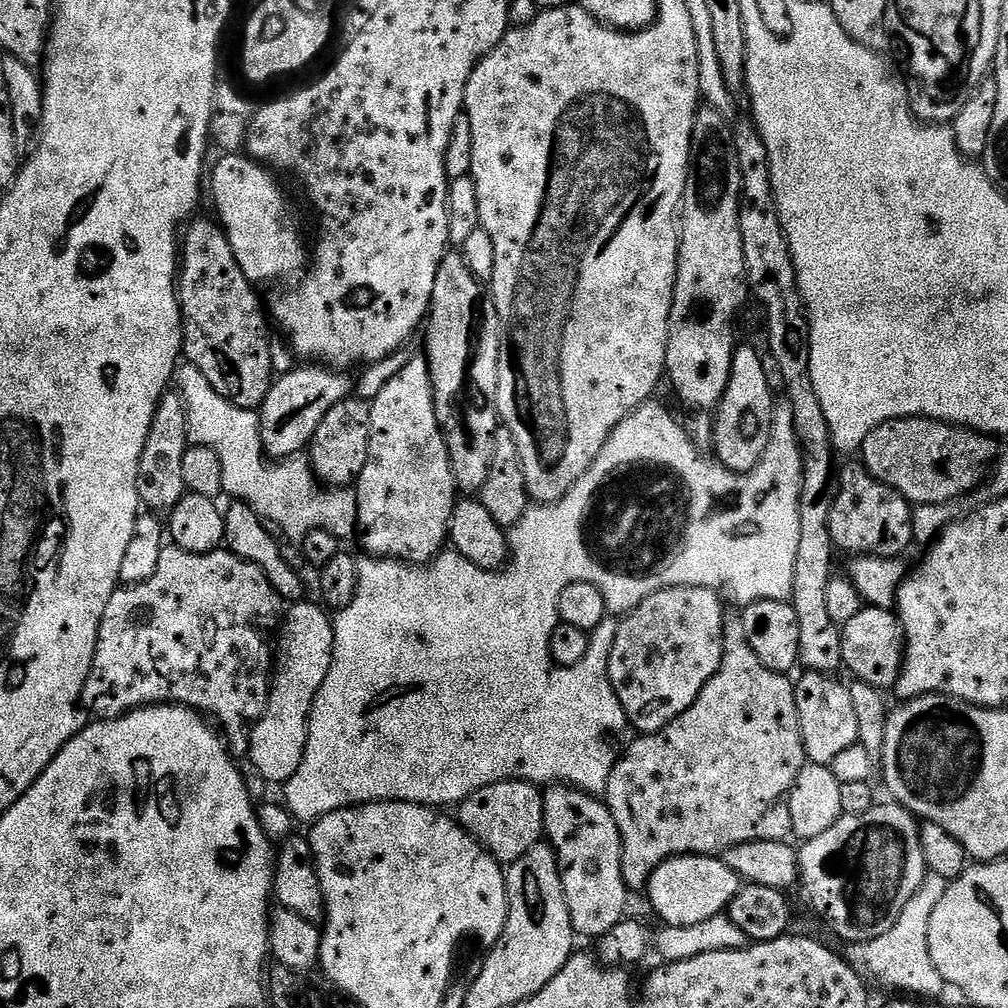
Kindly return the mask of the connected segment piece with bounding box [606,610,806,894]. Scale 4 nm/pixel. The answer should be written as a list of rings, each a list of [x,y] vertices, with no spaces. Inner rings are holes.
[[[732,610],[725,611],[724,613],[724,649],[722,650],[722,662],[720,668],[714,674],[714,678],[710,678],[710,682],[706,682],[706,686],[702,686],[702,694],[698,694],[698,698],[694,702],[694,706],[690,706],[690,710],[686,710],[682,714],[678,714],[678,718],[674,718],[662,730],[657,732],[649,732],[647,734],[637,735],[636,741],[629,746],[628,749],[623,749],[622,755],[617,759],[614,770],[608,779],[608,790],[606,793],[606,803],[610,814],[614,818],[614,822],[620,831],[622,838],[622,878],[626,882],[629,893],[636,894],[636,892],[643,893],[648,886],[648,880],[654,874],[654,870],[658,870],[658,866],[662,862],[666,862],[672,856],[720,856],[728,852],[734,846],[738,846],[742,842],[754,842],[755,840],[782,840],[787,841],[792,836],[792,823],[790,822],[790,806],[787,804],[788,795],[794,786],[794,782],[798,778],[798,774],[804,768],[806,757],[804,754],[804,747],[802,746],[802,734],[800,733],[800,723],[798,722],[798,706],[796,705],[796,685],[785,675],[783,672],[775,672],[766,666],[762,666],[762,661],[759,660],[758,654],[754,654],[754,649],[750,646],[750,638],[746,638],[746,622],[743,615],[739,611],[732,612]]]

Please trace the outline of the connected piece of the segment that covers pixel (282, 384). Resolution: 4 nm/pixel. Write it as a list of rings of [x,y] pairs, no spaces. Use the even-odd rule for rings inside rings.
[[[297,366],[291,372],[287,372],[285,376],[276,376],[273,379],[271,390],[266,394],[263,404],[258,409],[260,413],[260,437],[262,438],[264,454],[265,457],[275,461],[287,460],[290,456],[301,455],[311,445],[318,426],[322,426],[322,418],[326,418],[326,414],[330,414],[330,410],[334,410],[334,406],[338,406],[338,402],[346,399],[354,388],[353,381],[351,379],[348,381],[343,376],[343,371],[333,370],[328,366],[304,367],[308,368]]]

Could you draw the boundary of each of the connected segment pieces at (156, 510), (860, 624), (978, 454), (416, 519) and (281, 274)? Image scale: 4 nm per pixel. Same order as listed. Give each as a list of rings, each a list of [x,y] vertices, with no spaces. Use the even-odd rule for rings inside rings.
[[[172,390],[160,399],[160,405],[154,414],[154,422],[150,426],[150,438],[146,438],[146,446],[142,450],[138,466],[140,503],[149,513],[167,518],[171,516],[174,506],[182,502],[186,495],[182,482],[182,458],[189,446],[184,398],[179,391]]]
[[[861,607],[850,622],[843,624],[840,630],[842,638],[843,667],[849,668],[862,684],[869,684],[881,690],[892,690],[900,669],[904,667],[904,628],[895,611],[887,608]]]
[[[891,420],[864,439],[862,464],[874,479],[902,494],[913,506],[951,505],[952,500],[974,491],[980,479],[989,475],[989,465],[998,456],[996,444],[993,437],[985,436],[983,432],[957,428],[939,420]]]
[[[420,354],[413,355],[412,360],[386,383],[385,389],[370,403],[372,413],[368,461],[354,485],[356,518],[360,531],[358,540],[364,543],[363,551],[369,556],[423,564],[445,551],[452,510],[458,499],[444,431],[440,428],[434,410],[432,379],[427,359]]]
[[[247,154],[221,155],[219,159],[210,168],[215,215],[228,236],[234,258],[238,258],[238,266],[242,266],[242,274],[246,274],[253,285],[261,286],[267,280],[284,280],[295,272],[303,273],[309,263],[310,252],[300,241],[296,216],[275,180],[277,177]]]

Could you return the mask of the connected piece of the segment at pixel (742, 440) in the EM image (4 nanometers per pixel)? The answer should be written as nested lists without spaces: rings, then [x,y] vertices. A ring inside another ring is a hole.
[[[741,343],[732,353],[732,373],[726,394],[714,413],[716,438],[714,452],[720,455],[727,471],[732,474],[751,472],[762,458],[772,433],[772,388],[768,385],[768,372],[760,356],[750,345]]]

